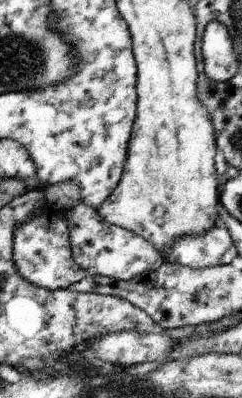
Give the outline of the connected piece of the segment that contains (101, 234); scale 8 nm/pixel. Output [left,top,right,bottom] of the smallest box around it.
[66,202,163,280]

